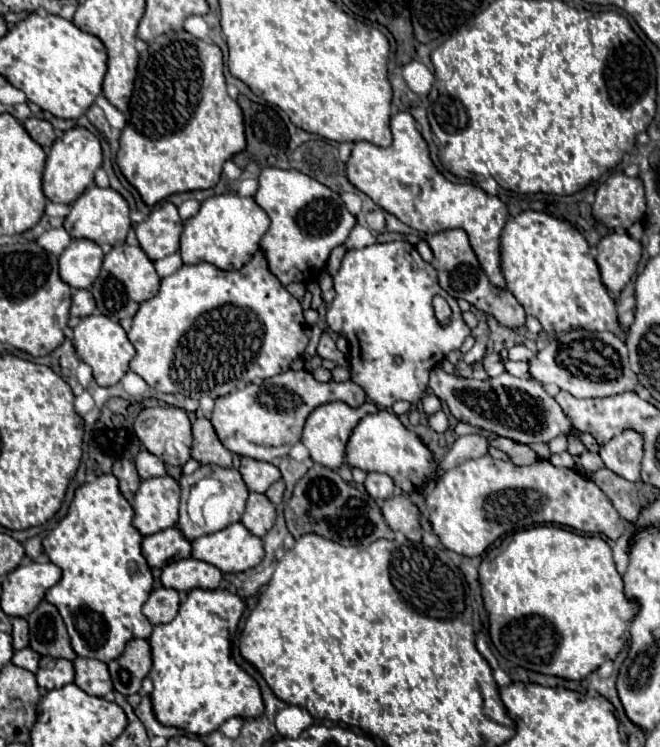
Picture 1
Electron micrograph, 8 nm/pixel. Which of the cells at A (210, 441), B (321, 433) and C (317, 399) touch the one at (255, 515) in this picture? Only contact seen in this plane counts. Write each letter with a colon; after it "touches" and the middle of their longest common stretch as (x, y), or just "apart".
A: apart
B: apart
C: apart

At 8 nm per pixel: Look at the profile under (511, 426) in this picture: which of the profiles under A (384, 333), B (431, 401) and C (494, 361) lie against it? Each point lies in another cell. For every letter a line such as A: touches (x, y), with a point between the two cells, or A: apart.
A: touches (428, 375)
B: touches (436, 396)
C: touches (497, 375)

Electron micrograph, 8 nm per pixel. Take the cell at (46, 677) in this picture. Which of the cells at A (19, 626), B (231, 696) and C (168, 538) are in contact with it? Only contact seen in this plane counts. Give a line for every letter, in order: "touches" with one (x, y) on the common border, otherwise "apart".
A: apart
B: apart
C: apart

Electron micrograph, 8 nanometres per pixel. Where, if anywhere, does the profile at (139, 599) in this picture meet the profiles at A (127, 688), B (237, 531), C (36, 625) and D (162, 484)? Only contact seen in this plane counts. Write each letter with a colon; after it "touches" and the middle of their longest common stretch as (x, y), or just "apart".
A: touches (126, 646)
B: apart
C: touches (65, 625)
D: touches (133, 519)

